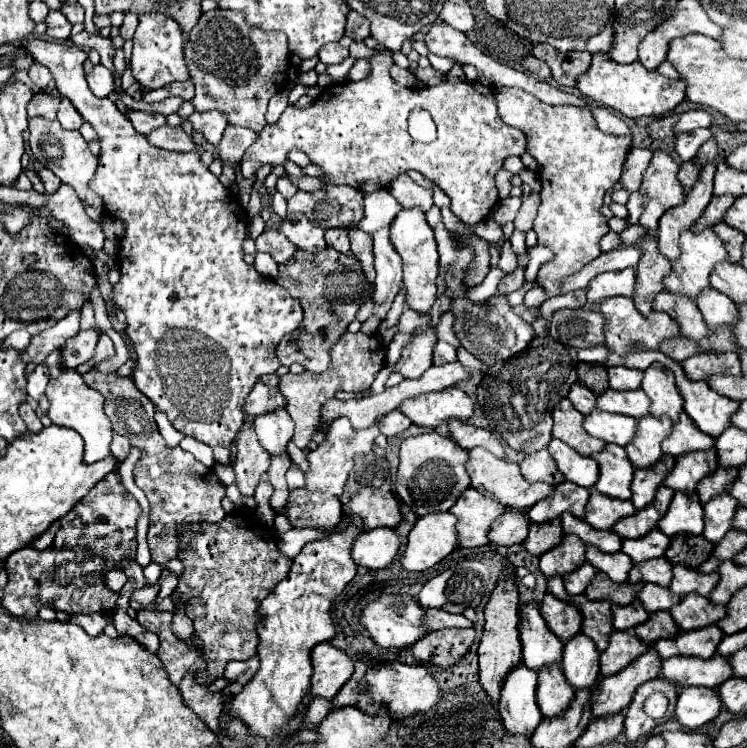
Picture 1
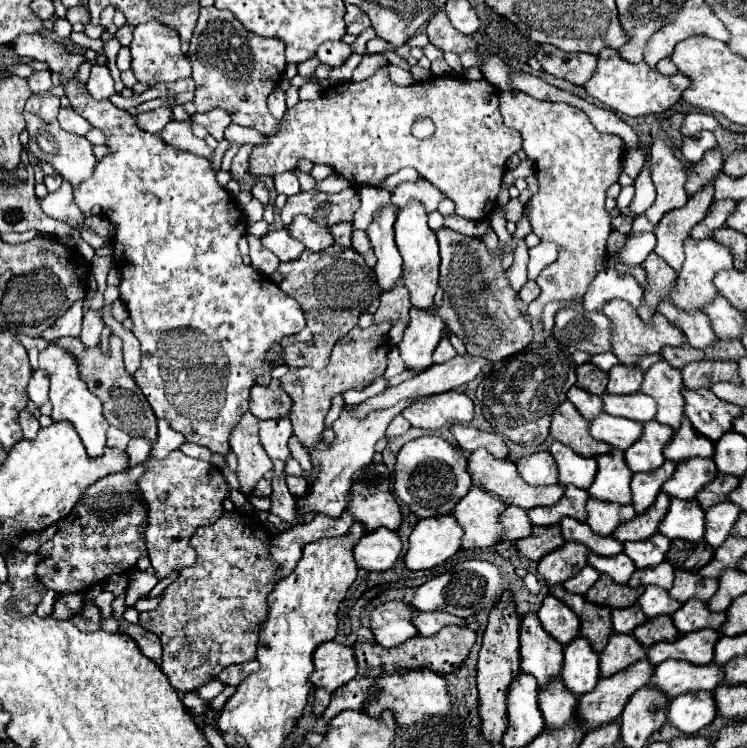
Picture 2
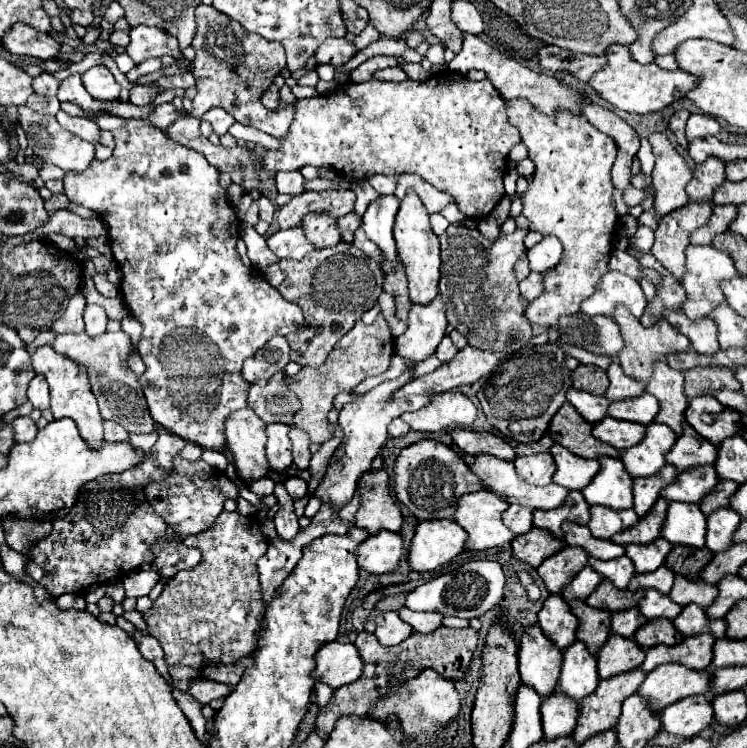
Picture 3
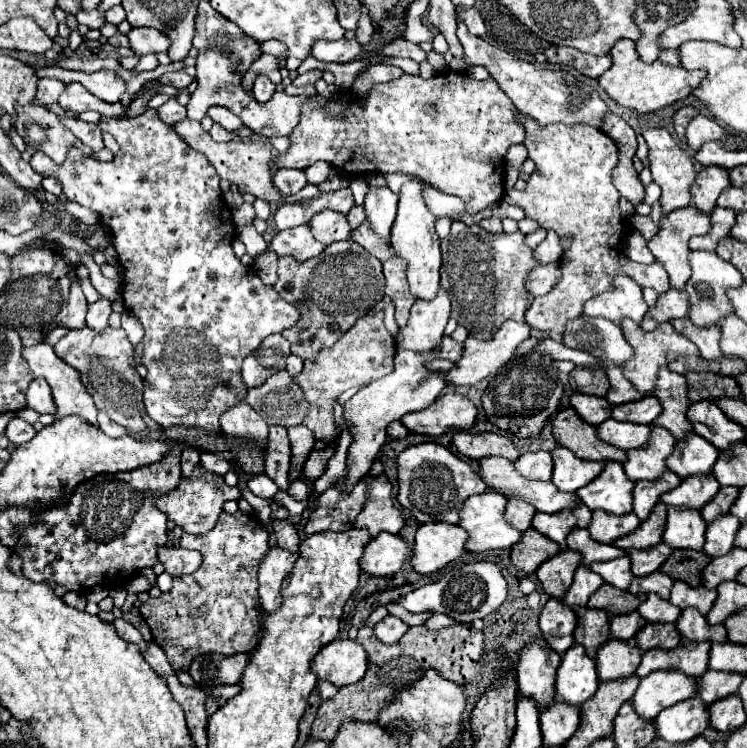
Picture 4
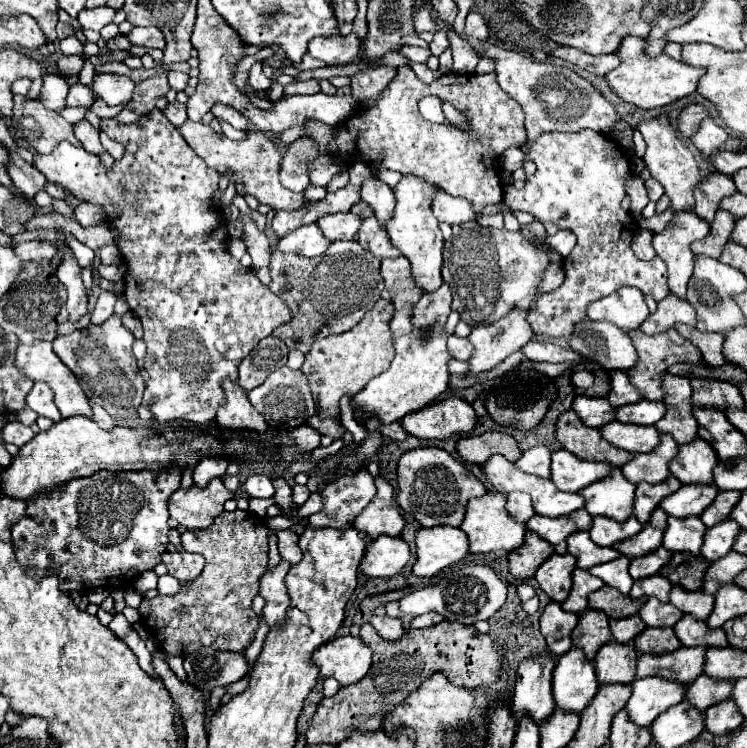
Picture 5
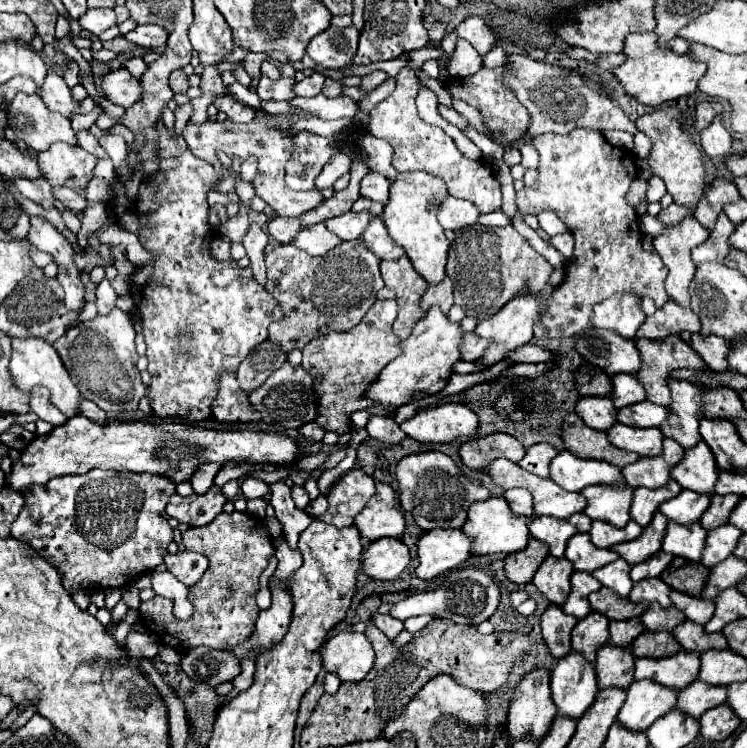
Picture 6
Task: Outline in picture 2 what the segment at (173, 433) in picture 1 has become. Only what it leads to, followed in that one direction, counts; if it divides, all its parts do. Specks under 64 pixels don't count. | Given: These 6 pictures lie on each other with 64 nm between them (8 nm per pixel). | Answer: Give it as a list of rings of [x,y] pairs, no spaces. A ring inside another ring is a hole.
[[[162,418],[162,420],[158,420],[158,442],[154,444],[152,456],[164,458],[164,456],[168,456],[172,450],[180,448],[182,442],[186,442],[186,438],[184,438],[180,432],[172,430],[170,424],[168,424],[168,420]]]

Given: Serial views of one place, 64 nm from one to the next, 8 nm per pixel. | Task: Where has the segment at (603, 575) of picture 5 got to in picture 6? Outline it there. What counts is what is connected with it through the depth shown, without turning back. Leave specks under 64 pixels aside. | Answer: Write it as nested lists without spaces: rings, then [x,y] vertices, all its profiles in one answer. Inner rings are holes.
[[[622,558],[592,572],[592,576],[602,582],[602,586],[616,590],[624,598],[628,598],[628,594],[632,590],[632,580],[628,574],[630,574],[630,564]]]

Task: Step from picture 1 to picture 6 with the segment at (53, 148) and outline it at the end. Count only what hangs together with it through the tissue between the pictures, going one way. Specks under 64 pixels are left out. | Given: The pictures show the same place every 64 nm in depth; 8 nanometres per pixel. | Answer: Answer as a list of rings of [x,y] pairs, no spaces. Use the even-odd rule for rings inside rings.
[[[16,94],[8,110],[8,126],[28,148],[42,152],[62,140],[78,144],[70,120],[58,112],[50,112],[38,94]]]

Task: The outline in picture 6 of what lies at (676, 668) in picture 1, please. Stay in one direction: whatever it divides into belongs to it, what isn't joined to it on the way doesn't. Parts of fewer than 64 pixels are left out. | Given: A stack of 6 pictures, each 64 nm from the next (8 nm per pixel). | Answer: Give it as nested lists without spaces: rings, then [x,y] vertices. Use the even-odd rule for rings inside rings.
[[[654,680],[632,682],[628,688],[628,698],[618,712],[618,720],[630,730],[644,732],[662,714],[670,712],[676,706],[676,700],[676,690],[656,684]]]

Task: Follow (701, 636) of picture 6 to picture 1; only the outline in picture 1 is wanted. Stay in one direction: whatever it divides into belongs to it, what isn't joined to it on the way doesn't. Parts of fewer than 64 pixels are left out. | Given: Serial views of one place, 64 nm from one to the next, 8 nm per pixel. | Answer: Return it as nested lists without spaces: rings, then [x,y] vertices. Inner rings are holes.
[[[686,594],[676,606],[670,608],[670,614],[682,630],[698,630],[722,620],[726,608],[712,604],[700,594]]]

